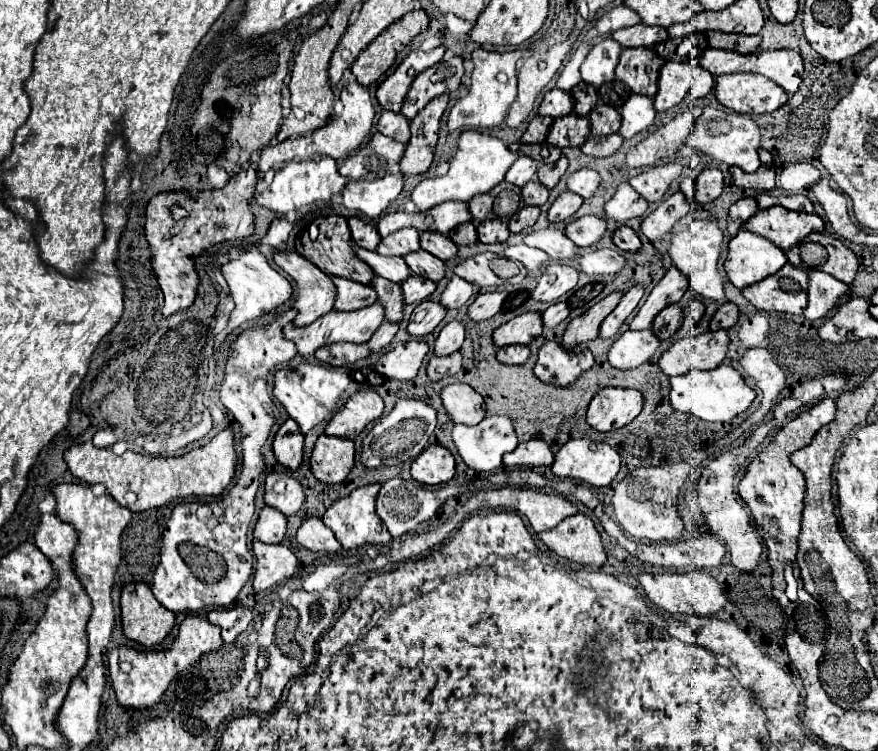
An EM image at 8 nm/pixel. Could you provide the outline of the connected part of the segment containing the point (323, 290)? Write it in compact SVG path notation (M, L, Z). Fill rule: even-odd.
M276 252L274 262L298 284L298 298L292 304L298 310L294 318L296 326L308 326L334 308L336 288L330 276L296 252Z

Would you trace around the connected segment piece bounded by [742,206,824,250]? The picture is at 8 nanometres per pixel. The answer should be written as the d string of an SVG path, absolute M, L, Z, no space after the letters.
M772 206L758 210L758 214L746 220L742 228L768 238L782 250L790 250L792 246L800 244L802 238L810 232L824 232L824 222L818 214L792 212L780 206Z

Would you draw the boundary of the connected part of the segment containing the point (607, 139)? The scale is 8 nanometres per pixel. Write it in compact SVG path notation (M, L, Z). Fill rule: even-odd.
M608 134L608 136L600 136L600 138L590 138L582 146L582 152L586 152L588 156L606 158L606 156L612 156L622 146L622 142L624 142L624 138L620 134Z

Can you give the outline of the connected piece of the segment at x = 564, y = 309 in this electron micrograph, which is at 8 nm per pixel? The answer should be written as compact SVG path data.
M564 302L552 304L546 312L542 312L544 326L546 326L546 328L554 328L554 326L558 326L562 320L566 320L566 318L568 318L568 314L570 314L568 304L564 304Z

